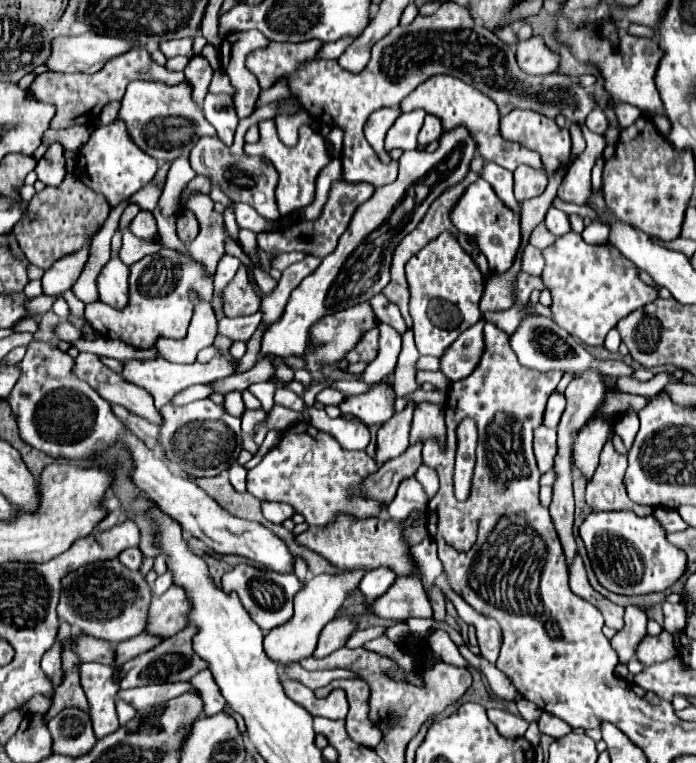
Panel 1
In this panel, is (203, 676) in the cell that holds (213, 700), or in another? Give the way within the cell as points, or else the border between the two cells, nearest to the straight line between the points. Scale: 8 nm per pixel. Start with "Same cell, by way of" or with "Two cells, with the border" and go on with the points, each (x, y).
Same cell, by way of (208, 688)

